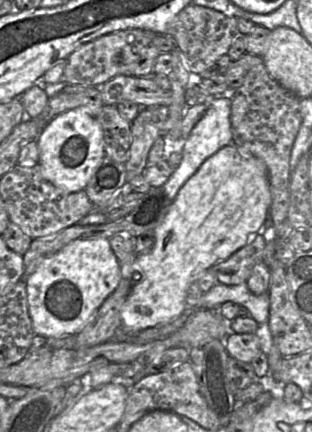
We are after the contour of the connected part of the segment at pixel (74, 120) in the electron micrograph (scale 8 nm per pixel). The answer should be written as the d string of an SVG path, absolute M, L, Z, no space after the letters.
M75 108L55 117L37 137L38 165L42 176L53 185L77 192L85 189L96 167L105 156L104 134L95 117Z

